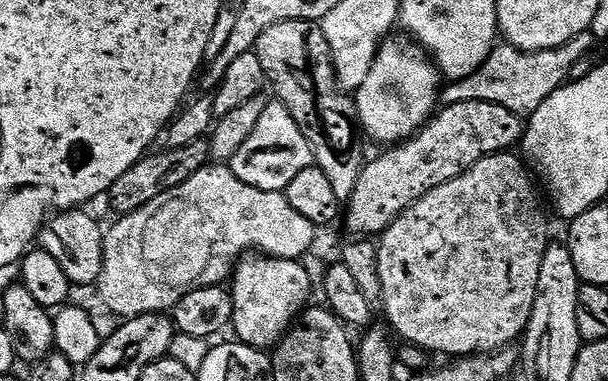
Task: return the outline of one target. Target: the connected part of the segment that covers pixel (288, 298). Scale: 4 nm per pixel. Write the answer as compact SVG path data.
M275 257L271 264L274 266L266 273L266 281L233 282L230 289L230 297L234 301L232 333L238 336L235 338L241 344L263 351L273 350L311 304L310 273L302 264L301 260L289 261Z

